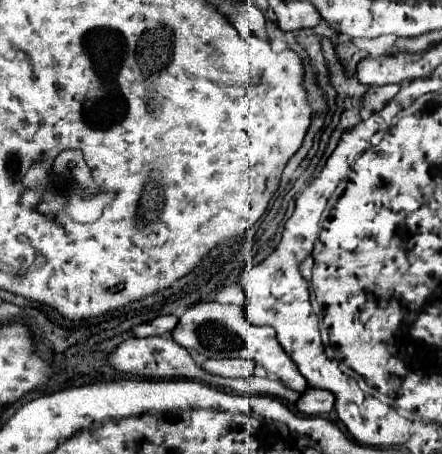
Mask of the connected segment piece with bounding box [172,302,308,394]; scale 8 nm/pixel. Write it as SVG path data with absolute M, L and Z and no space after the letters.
M200 302L192 308L188 308L178 326L172 332L172 338L188 348L196 350L198 354L206 358L248 358L266 368L266 372L276 374L288 388L294 388L296 392L304 392L308 388L306 378L298 372L296 364L282 352L276 334L272 328L260 328L254 326L250 320L246 320L246 312L242 306L234 304L220 304L220 302Z

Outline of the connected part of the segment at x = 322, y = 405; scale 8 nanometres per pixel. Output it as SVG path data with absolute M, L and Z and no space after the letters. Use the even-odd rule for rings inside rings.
M308 388L300 400L296 402L296 408L306 414L306 416L316 416L316 414L326 414L334 408L334 396L328 390L320 388Z

